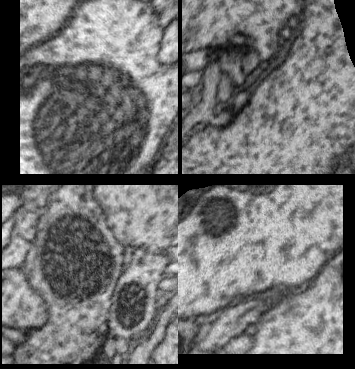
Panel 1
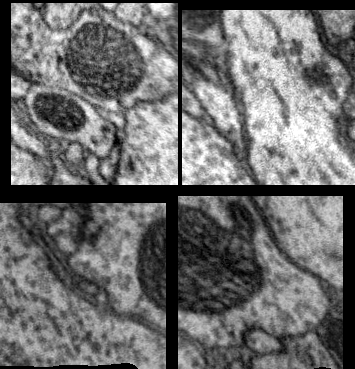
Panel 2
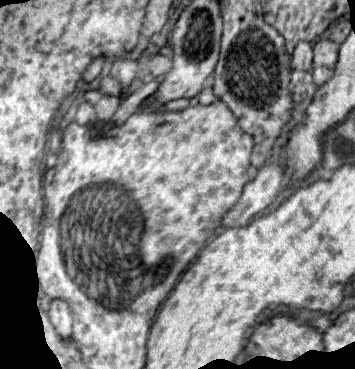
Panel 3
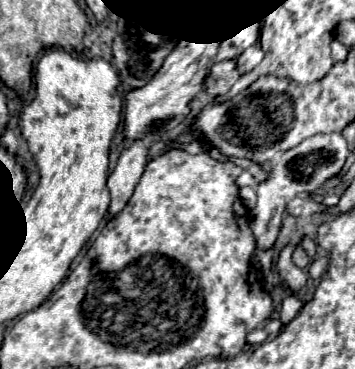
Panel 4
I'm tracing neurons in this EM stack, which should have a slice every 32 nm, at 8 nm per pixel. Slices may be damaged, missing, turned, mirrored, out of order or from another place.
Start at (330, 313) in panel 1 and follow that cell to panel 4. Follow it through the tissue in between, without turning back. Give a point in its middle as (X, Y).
(171, 276)

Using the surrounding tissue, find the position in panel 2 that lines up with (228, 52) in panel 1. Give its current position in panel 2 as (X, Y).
(78, 217)

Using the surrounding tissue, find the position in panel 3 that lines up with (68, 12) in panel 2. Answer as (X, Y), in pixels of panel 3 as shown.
(277, 14)

